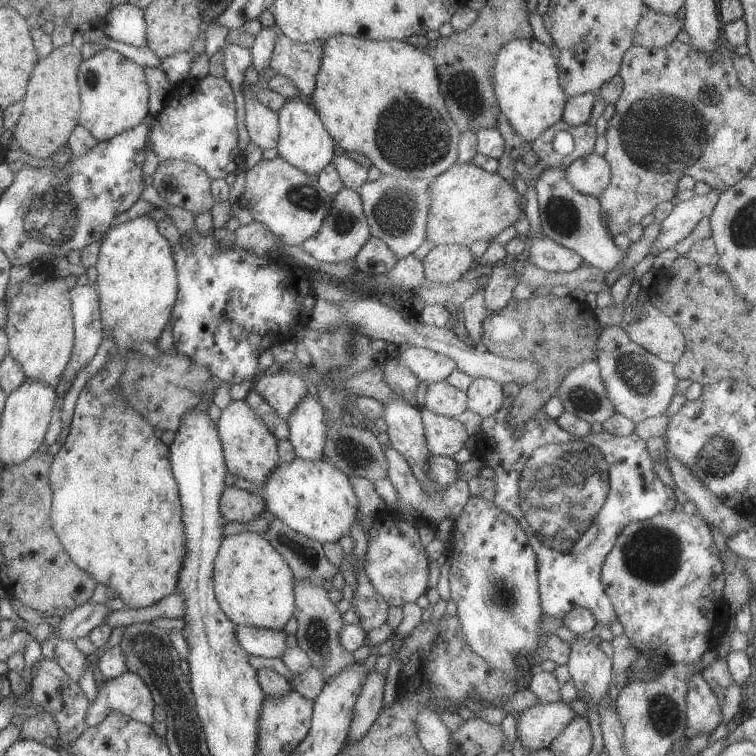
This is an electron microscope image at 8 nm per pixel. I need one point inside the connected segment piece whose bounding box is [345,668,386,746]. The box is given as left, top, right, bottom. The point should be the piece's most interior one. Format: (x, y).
(368, 706)

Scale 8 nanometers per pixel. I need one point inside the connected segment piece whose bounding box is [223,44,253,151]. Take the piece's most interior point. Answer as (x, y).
(237, 59)

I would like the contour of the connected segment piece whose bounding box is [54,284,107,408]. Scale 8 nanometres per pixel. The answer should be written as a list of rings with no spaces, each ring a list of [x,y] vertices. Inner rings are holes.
[[[74,285],[74,288],[70,290],[70,300],[72,300],[72,312],[74,316],[75,345],[70,362],[68,362],[68,366],[66,366],[66,370],[64,370],[62,378],[60,378],[60,384],[54,388],[57,399],[60,400],[60,408],[62,408],[66,394],[73,386],[78,373],[86,368],[93,360],[94,356],[96,356],[98,348],[107,335],[101,319],[101,308],[99,304],[100,298],[96,285]]]

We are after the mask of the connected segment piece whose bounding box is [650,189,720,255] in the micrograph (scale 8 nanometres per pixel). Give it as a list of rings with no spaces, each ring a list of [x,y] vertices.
[[[712,189],[705,195],[694,195],[693,198],[681,201],[661,222],[662,232],[652,242],[650,253],[658,255],[665,249],[674,248],[678,242],[692,233],[700,220],[710,218],[716,204],[720,200],[720,192]]]

